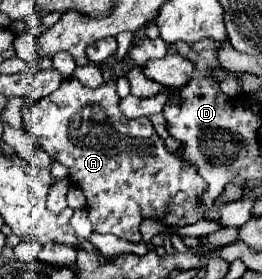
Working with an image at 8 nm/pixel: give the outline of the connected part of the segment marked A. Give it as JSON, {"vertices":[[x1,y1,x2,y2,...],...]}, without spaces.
{"vertices":[[69,77,61,83,57,91,37,101,31,109,23,105,23,123,27,135,41,145,41,149,55,157,55,161,63,163,69,169,69,179,85,193,87,197,87,213,93,223,93,231,111,233,121,239,139,243,141,233,139,225,147,217,161,219,167,225,193,225,201,219,199,195,205,189,205,181,199,177,195,167,183,167,183,161,169,153,155,133,151,121,147,117,127,119,119,109,119,95,115,91,115,81,109,79,105,85,91,89,81,85,75,77]]}

